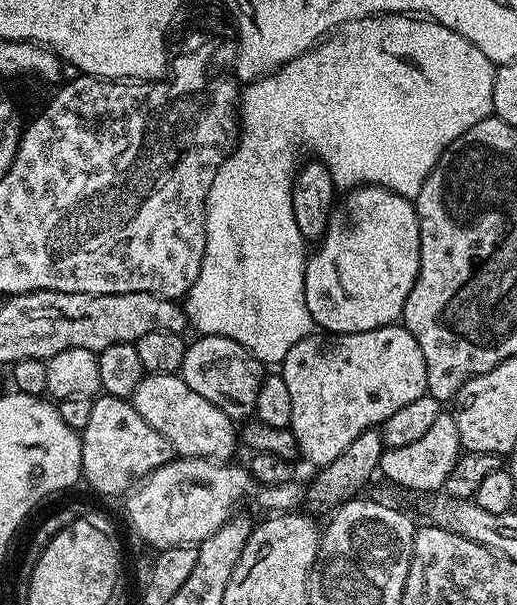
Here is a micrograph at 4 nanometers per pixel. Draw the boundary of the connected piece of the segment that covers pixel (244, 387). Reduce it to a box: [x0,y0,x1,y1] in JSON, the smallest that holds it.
[181,335,265,421]

